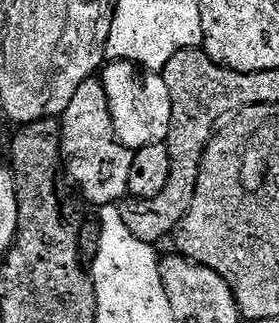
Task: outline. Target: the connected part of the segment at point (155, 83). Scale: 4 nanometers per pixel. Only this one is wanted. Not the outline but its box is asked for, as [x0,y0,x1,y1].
[101,60,171,150]

